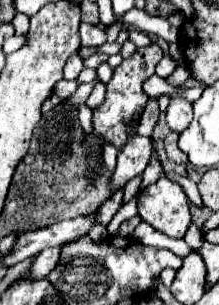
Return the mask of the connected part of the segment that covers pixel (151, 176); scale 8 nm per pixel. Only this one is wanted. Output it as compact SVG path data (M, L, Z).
M152 157L150 163L148 163L148 167L144 169L144 179L142 179L142 187L140 187L140 189L144 189L146 185L154 183L160 175L162 175L162 165L160 165L158 157Z

